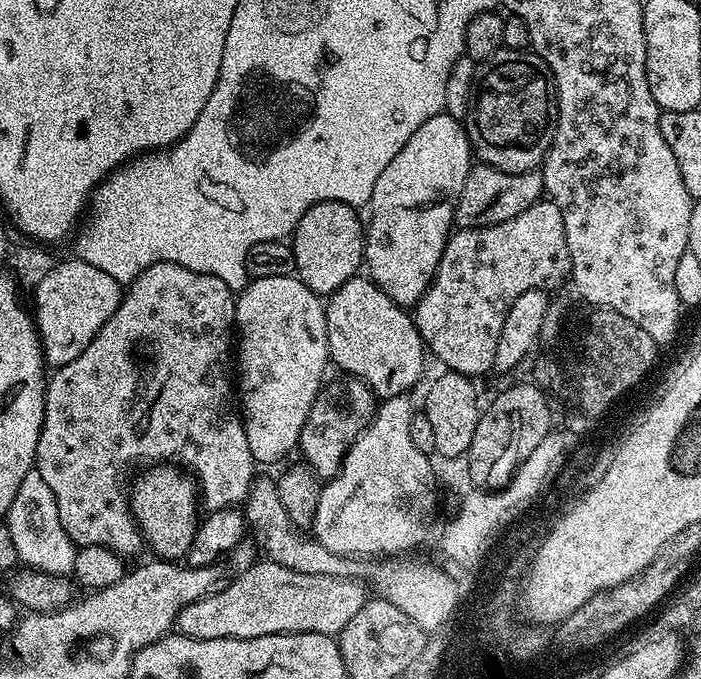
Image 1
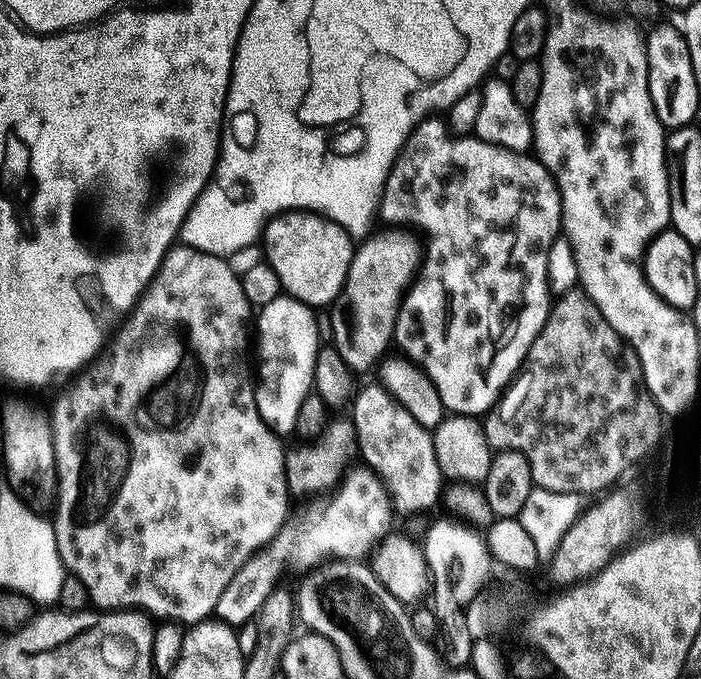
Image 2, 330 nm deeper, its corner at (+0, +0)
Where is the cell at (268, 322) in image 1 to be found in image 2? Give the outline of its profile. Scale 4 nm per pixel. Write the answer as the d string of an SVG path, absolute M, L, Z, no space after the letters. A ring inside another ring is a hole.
M282 294L265 308L259 309L254 320L254 344L255 347L256 344L260 347L260 368L258 364L258 379L255 381L258 414L264 419L266 426L281 438L287 438L288 435L291 437L295 433L295 423L298 422L298 412L303 400L313 391L316 356L320 352L322 341L316 316L312 312L315 311L301 300Z

